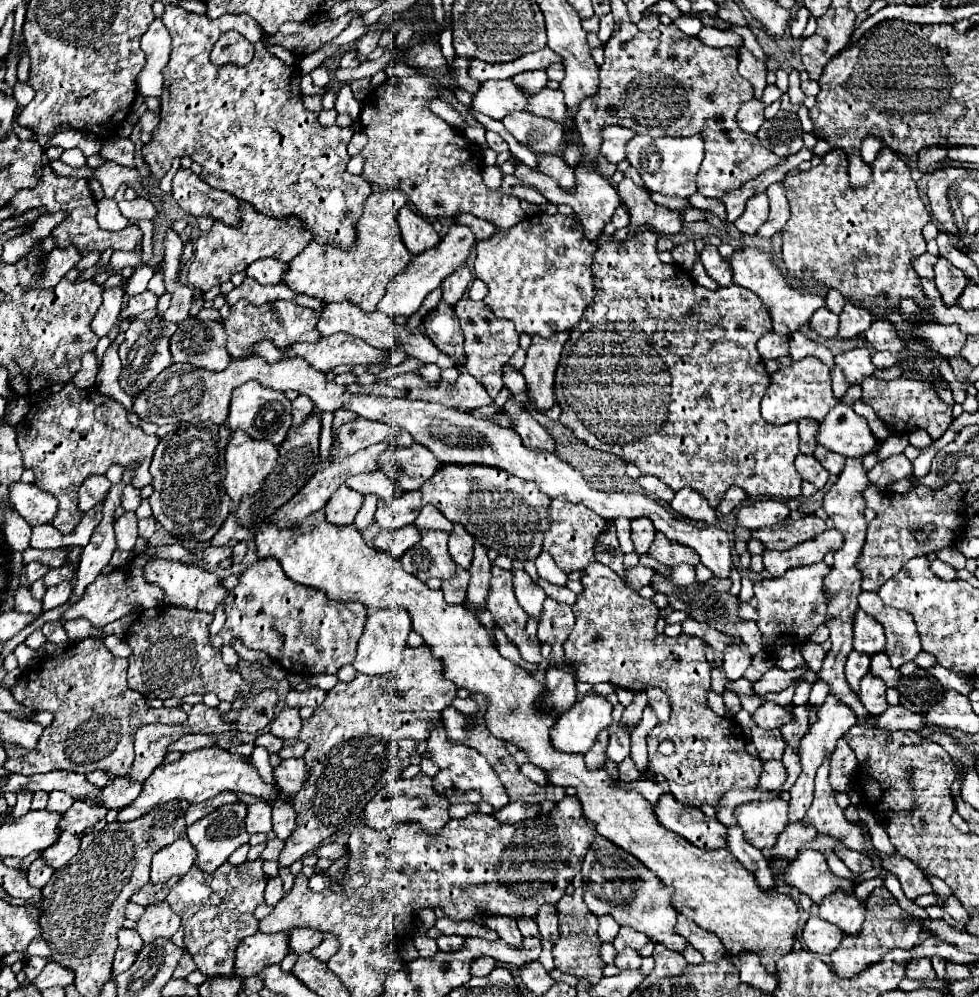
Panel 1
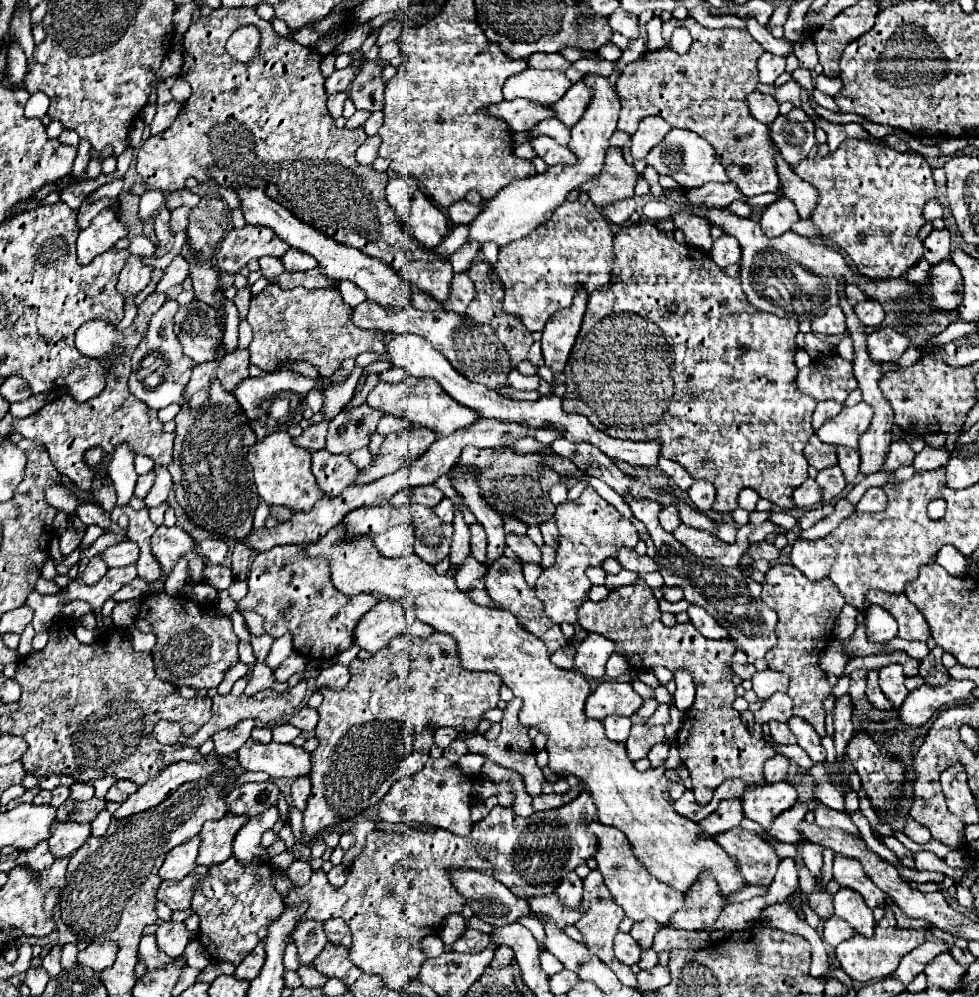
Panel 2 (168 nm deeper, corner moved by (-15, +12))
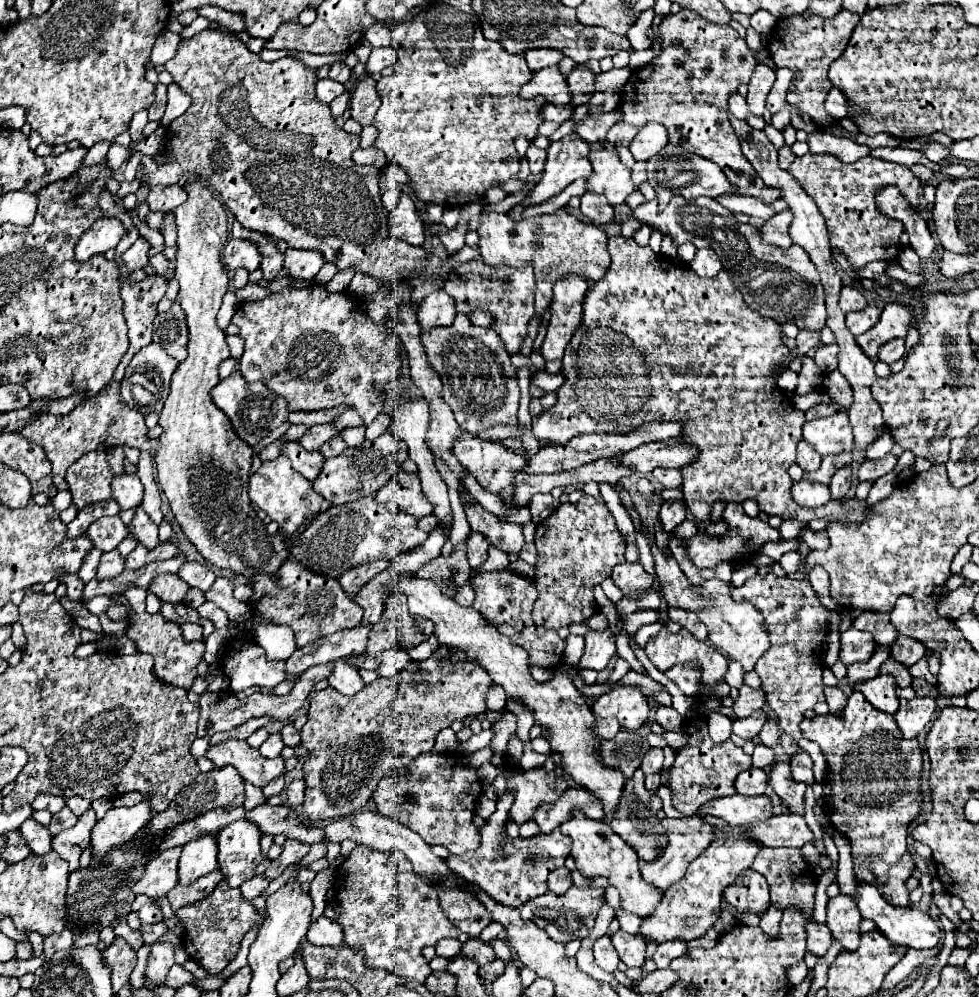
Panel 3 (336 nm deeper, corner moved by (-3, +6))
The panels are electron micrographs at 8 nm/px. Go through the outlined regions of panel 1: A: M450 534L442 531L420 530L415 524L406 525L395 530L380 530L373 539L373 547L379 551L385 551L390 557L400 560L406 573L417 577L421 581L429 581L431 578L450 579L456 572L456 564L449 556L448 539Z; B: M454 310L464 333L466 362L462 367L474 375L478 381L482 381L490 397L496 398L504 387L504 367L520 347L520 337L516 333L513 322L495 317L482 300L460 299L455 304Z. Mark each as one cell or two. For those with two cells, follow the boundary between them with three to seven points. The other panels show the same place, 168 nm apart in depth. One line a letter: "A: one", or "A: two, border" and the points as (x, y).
A: two, border (420, 530), (420, 538), (400, 559)
B: one

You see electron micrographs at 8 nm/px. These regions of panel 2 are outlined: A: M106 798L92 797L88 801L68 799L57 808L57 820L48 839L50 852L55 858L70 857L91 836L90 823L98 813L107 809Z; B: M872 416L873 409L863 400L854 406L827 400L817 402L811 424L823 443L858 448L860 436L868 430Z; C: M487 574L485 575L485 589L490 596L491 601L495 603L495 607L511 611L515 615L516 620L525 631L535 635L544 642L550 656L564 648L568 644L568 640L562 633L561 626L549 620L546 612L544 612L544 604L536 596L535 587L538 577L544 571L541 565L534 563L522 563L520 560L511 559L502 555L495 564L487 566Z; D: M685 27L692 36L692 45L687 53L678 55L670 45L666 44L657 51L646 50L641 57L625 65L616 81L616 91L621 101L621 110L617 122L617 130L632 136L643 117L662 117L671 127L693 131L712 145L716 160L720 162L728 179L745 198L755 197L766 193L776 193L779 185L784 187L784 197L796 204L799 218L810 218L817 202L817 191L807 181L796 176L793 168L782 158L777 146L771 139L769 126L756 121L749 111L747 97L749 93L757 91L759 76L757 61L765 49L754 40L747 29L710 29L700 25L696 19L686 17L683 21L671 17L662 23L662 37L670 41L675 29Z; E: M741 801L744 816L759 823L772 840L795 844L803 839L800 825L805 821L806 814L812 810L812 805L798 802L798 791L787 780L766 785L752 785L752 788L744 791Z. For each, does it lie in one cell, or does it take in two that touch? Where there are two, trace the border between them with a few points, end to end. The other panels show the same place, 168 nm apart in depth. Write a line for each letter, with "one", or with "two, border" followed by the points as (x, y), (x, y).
A: two, border (57, 820), (73, 820), (89, 823)
B: two, border (844, 405), (830, 418), (817, 432)
C: two, border (518, 560), (522, 568), (521, 572), (524, 580), (533, 589)
D: two, border (778, 151), (775, 154), (775, 169), (779, 184)
E: two, border (797, 802), (784, 810), (766, 830)

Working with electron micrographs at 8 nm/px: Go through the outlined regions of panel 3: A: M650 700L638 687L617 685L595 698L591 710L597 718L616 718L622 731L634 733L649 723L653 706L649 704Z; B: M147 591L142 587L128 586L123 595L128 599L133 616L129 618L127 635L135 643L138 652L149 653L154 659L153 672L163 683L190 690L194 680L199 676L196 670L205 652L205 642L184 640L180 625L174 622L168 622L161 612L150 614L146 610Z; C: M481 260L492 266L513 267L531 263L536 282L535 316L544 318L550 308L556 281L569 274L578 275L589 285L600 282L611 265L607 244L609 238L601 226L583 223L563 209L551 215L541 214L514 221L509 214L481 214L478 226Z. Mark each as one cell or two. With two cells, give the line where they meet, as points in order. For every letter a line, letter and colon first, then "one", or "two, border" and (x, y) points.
A: one
B: one
C: one

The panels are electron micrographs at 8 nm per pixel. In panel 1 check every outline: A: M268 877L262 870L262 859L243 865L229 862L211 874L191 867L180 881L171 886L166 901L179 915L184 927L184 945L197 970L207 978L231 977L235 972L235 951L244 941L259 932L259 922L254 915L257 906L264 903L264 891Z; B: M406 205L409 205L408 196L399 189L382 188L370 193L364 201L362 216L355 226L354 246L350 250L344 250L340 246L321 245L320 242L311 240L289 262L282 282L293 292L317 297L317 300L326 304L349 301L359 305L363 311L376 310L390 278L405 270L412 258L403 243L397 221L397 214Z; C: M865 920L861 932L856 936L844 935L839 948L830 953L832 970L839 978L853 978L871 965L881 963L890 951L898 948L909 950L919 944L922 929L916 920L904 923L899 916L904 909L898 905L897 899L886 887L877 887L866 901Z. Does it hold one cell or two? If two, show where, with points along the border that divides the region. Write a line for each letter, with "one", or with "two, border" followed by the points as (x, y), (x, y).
A: one
B: one
C: one

